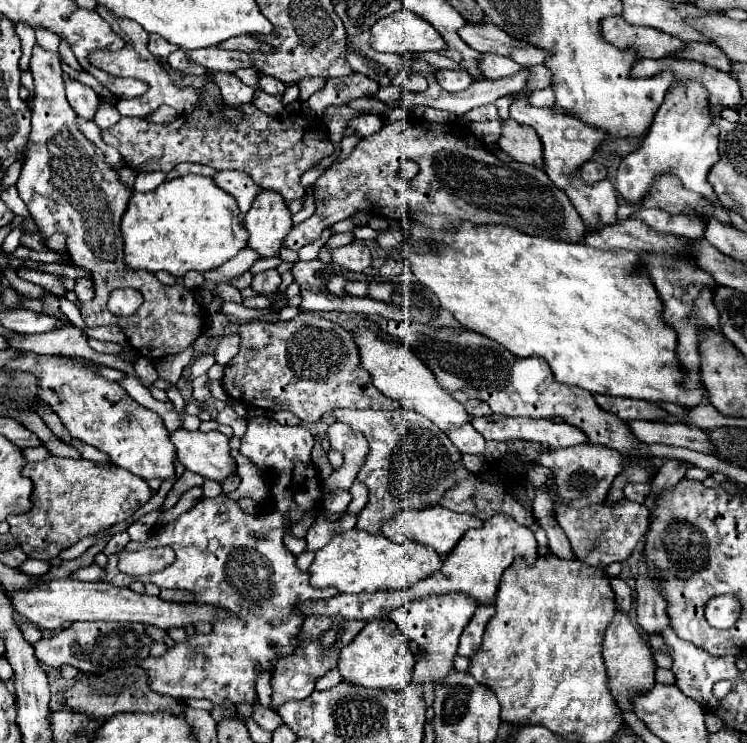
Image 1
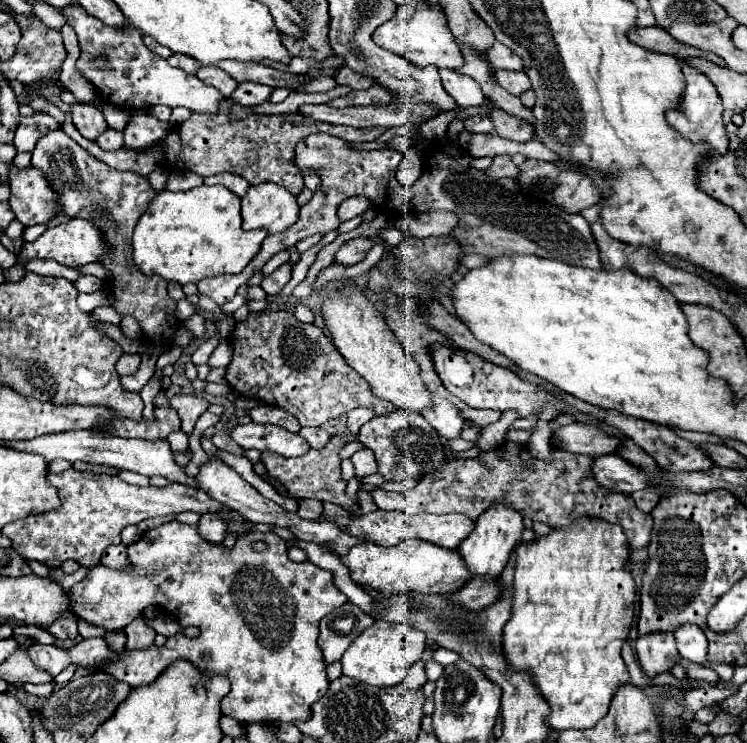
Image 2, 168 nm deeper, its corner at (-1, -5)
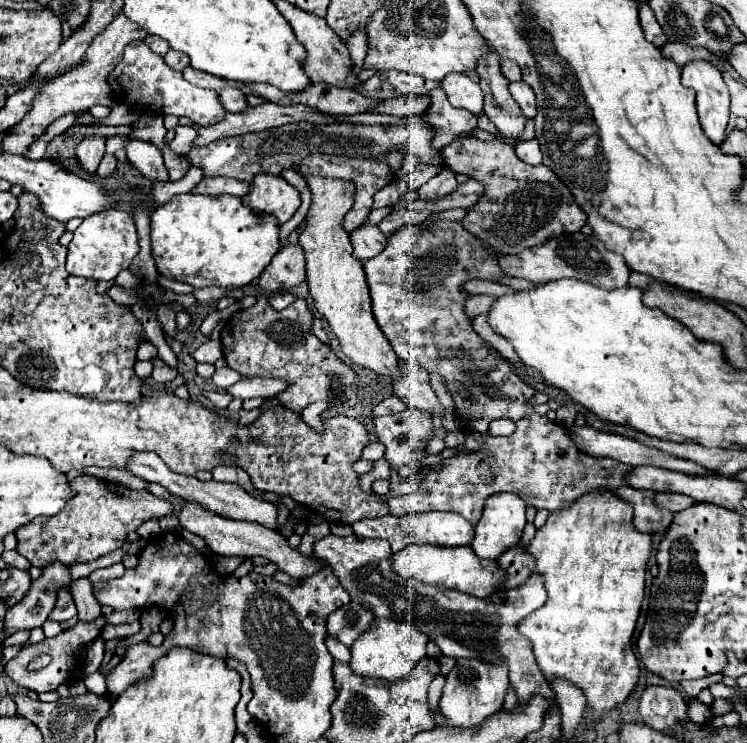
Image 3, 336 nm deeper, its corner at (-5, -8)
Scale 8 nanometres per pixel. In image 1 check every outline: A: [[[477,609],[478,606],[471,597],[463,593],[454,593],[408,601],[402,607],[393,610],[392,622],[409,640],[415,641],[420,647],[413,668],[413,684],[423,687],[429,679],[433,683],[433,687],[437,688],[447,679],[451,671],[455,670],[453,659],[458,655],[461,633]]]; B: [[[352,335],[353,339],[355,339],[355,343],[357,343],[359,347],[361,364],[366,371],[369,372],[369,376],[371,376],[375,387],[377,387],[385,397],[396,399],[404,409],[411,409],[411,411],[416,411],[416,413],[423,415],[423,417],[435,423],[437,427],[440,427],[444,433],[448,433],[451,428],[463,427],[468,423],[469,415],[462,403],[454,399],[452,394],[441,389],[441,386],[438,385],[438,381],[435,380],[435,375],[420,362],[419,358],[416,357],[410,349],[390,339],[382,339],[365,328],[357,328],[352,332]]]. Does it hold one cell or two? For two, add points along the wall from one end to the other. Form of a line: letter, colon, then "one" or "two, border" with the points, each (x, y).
A: one
B: one

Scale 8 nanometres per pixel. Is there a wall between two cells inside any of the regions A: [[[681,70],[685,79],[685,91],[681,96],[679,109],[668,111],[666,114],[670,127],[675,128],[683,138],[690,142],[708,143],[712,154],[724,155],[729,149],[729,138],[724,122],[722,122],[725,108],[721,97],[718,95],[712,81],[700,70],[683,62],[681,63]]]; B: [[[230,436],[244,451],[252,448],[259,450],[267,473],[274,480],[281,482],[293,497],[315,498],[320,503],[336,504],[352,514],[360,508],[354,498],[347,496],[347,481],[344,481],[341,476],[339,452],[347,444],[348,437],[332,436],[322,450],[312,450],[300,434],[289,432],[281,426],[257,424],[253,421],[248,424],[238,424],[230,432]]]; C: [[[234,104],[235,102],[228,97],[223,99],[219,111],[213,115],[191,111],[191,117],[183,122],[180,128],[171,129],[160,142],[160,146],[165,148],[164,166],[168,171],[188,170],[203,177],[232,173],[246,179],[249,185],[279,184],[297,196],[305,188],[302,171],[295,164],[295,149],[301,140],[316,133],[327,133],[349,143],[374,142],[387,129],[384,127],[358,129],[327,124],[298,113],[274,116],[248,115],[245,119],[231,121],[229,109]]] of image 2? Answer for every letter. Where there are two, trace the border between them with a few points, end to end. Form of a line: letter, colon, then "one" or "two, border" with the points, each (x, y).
A: one
B: two, border (311, 449), (299, 456), (284, 456), (275, 452), (262, 453)
C: one

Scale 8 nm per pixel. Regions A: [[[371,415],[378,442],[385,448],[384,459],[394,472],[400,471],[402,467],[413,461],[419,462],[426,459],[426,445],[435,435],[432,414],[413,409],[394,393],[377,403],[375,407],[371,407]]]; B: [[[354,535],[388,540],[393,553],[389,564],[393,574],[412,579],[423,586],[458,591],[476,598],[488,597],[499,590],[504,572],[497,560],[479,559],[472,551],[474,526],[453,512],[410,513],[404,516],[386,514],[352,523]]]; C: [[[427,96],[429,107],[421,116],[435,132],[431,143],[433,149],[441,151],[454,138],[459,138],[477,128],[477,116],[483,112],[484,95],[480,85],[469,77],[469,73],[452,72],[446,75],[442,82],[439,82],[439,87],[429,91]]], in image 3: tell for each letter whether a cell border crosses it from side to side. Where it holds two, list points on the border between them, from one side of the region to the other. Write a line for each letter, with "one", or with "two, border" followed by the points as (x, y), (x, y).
A: two, border (409, 406), (398, 412), (372, 419)
B: two, border (470, 546), (453, 547), (429, 543), (413, 543), (393, 552)
C: two, border (439, 86), (450, 103), (456, 107), (465, 108), (476, 116)

